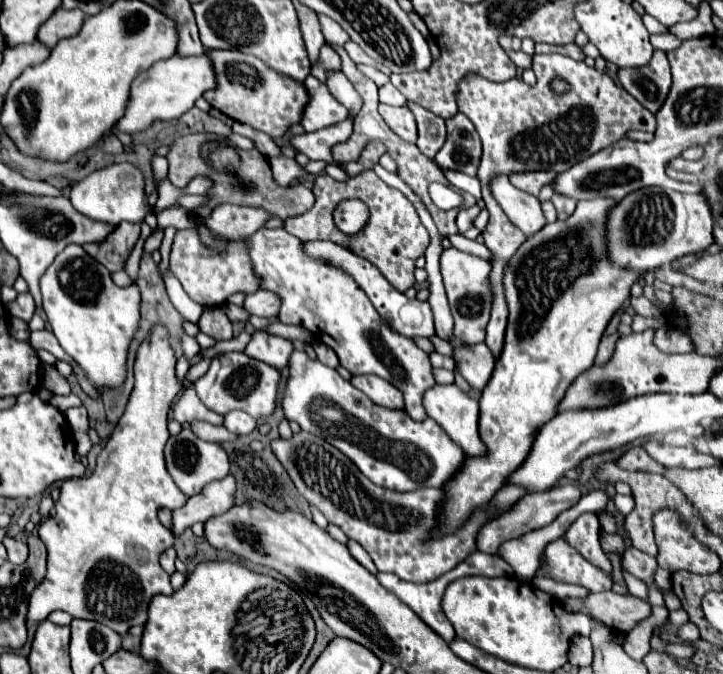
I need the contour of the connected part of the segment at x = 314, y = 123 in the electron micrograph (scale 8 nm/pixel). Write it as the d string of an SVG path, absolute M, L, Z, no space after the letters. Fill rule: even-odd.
M309 75L305 87L309 91L309 103L301 121L305 131L313 133L346 119L348 111L333 98L326 84L319 83L315 77Z

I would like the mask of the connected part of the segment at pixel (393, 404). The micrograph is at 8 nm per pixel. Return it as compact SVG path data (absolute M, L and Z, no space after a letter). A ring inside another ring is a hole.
M359 375L351 379L353 387L363 391L373 403L387 409L403 409L403 395L397 387L375 375Z

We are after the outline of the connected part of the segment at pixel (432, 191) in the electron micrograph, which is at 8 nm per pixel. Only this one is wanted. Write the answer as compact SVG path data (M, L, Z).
M432 183L429 186L429 194L432 201L442 210L450 210L461 207L463 198L450 186L440 183Z

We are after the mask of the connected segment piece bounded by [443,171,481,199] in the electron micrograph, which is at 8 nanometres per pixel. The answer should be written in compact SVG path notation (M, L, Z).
M443 171L445 177L449 179L449 183L455 187L455 189L461 189L461 191L467 191L471 193L475 199L481 199L481 187L479 187L479 179L477 177L469 177L469 175L463 175L459 171Z

